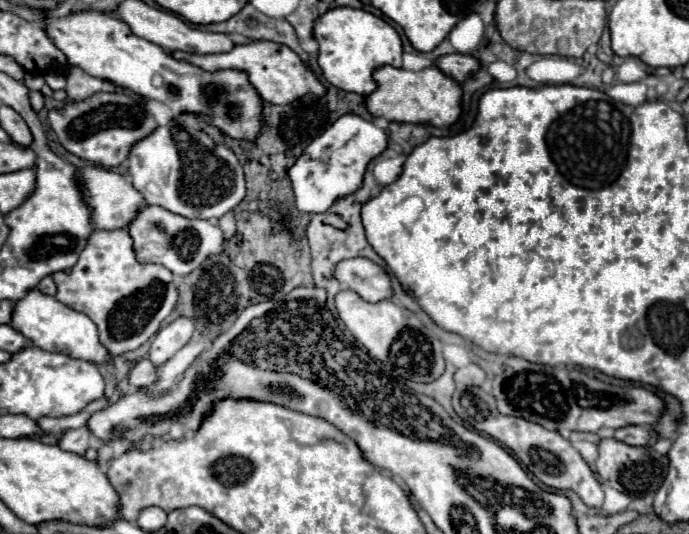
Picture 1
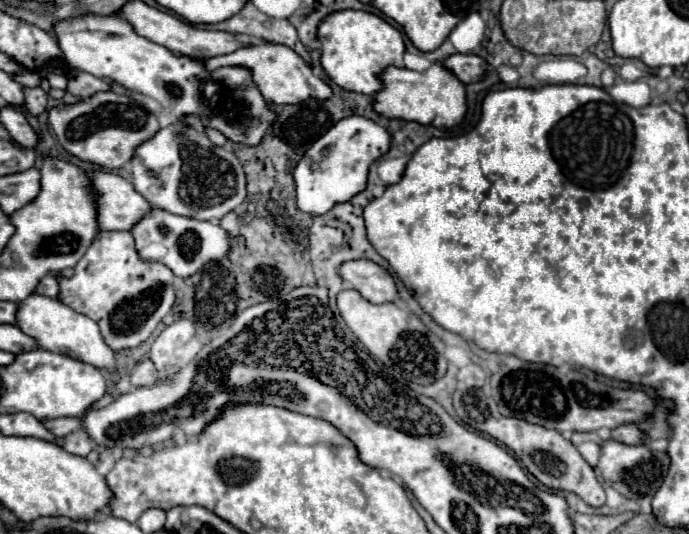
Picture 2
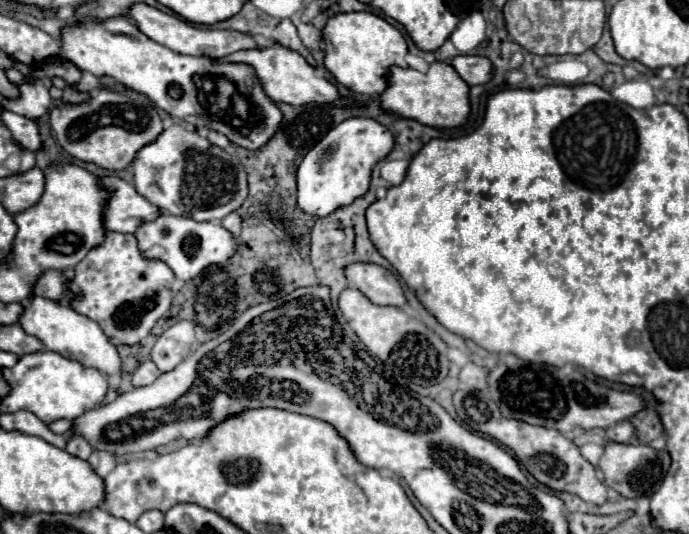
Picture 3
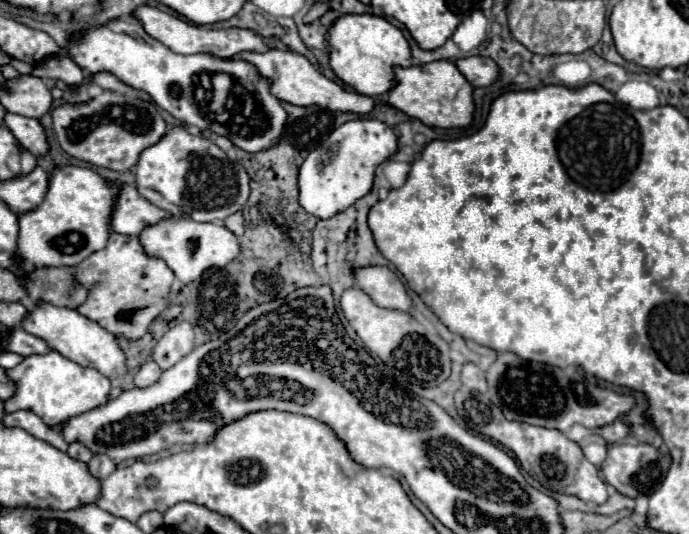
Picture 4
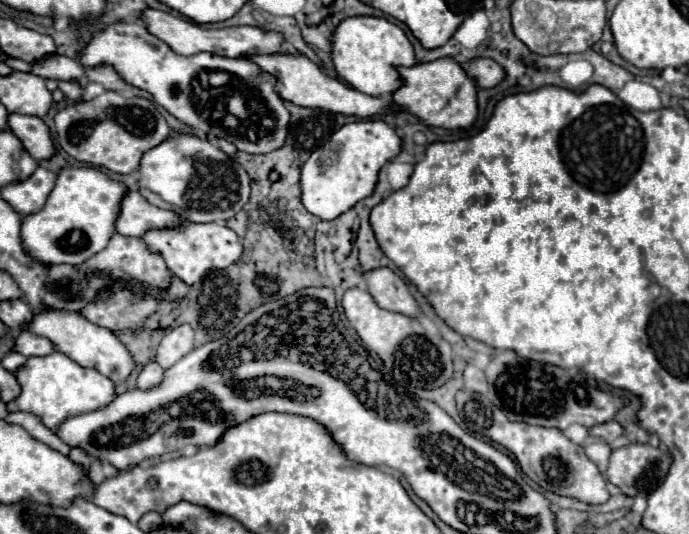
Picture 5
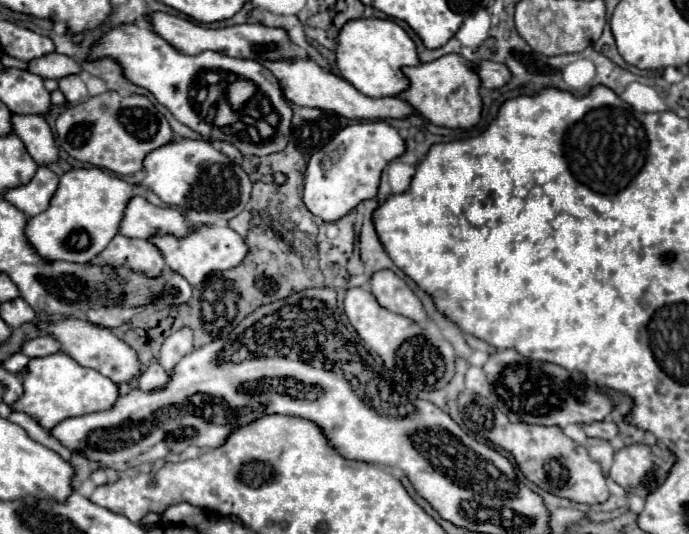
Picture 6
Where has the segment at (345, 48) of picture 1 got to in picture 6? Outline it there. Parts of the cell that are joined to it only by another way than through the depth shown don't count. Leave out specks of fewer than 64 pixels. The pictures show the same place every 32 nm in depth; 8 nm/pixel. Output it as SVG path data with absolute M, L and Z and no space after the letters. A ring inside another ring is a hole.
M352 20L352 24L344 26L340 32L338 48L336 48L336 66L358 92L370 98L386 98L398 96L408 90L408 78L404 76L404 66L420 64L418 50L410 34L392 20Z

